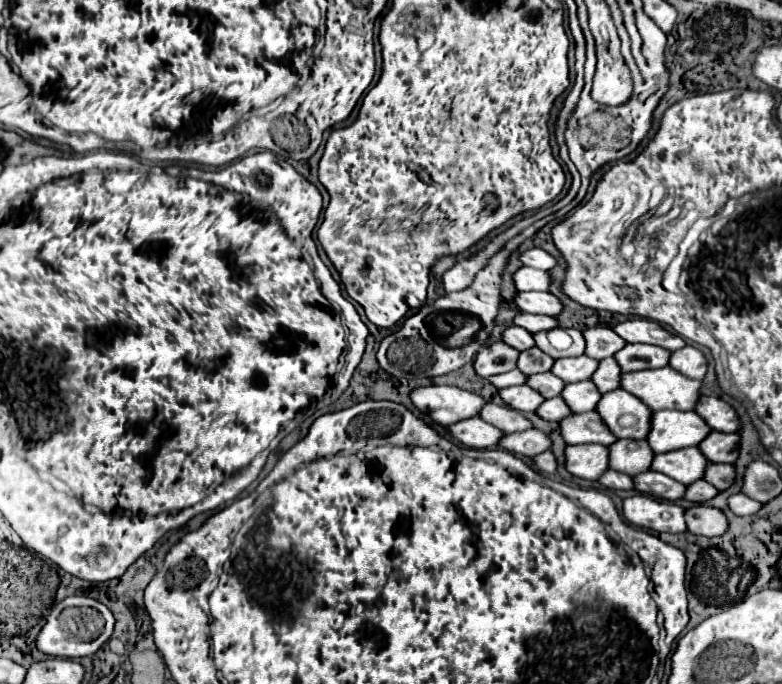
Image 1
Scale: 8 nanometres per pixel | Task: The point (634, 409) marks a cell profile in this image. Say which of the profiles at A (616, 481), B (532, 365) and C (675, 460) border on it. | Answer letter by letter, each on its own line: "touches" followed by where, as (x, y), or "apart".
A: apart
B: apart
C: apart

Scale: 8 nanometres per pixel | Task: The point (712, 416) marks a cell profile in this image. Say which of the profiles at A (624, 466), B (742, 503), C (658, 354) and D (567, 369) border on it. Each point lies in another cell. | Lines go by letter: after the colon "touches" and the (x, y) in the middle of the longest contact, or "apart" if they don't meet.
A: apart
B: apart
C: apart
D: apart

